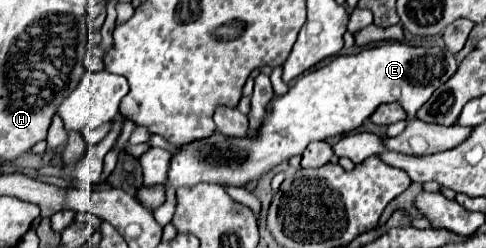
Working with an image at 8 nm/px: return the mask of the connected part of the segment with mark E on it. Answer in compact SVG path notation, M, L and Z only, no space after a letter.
M389 42L385 46L377 46L377 48L359 52L359 54L337 56L327 66L321 66L321 68L311 70L311 72L303 72L297 78L297 84L293 84L287 94L275 96L271 100L269 110L267 110L261 126L257 128L257 132L253 136L229 138L229 136L221 136L221 132L215 132L207 140L193 140L191 144L183 144L171 156L167 182L165 182L167 200L165 200L163 206L159 206L159 214L155 214L155 220L161 226L171 222L171 218L175 214L175 204L177 204L177 196L175 196L177 188L195 186L195 184L205 182L205 184L239 186L239 188L251 190L251 186L255 186L269 170L273 170L281 162L289 160L291 156L301 154L311 142L341 136L341 134L347 134L347 132L359 128L375 112L375 108L379 104L399 100L399 104L407 112L407 118L415 118L415 112L441 86L441 78L443 78L443 84L445 84L455 74L455 70L457 70L457 62L455 62L453 54L449 52L449 58L447 58L445 50L441 50L439 46L433 46L433 48L419 46L419 48L415 48L415 46L407 46L407 44L401 44L401 42Z

